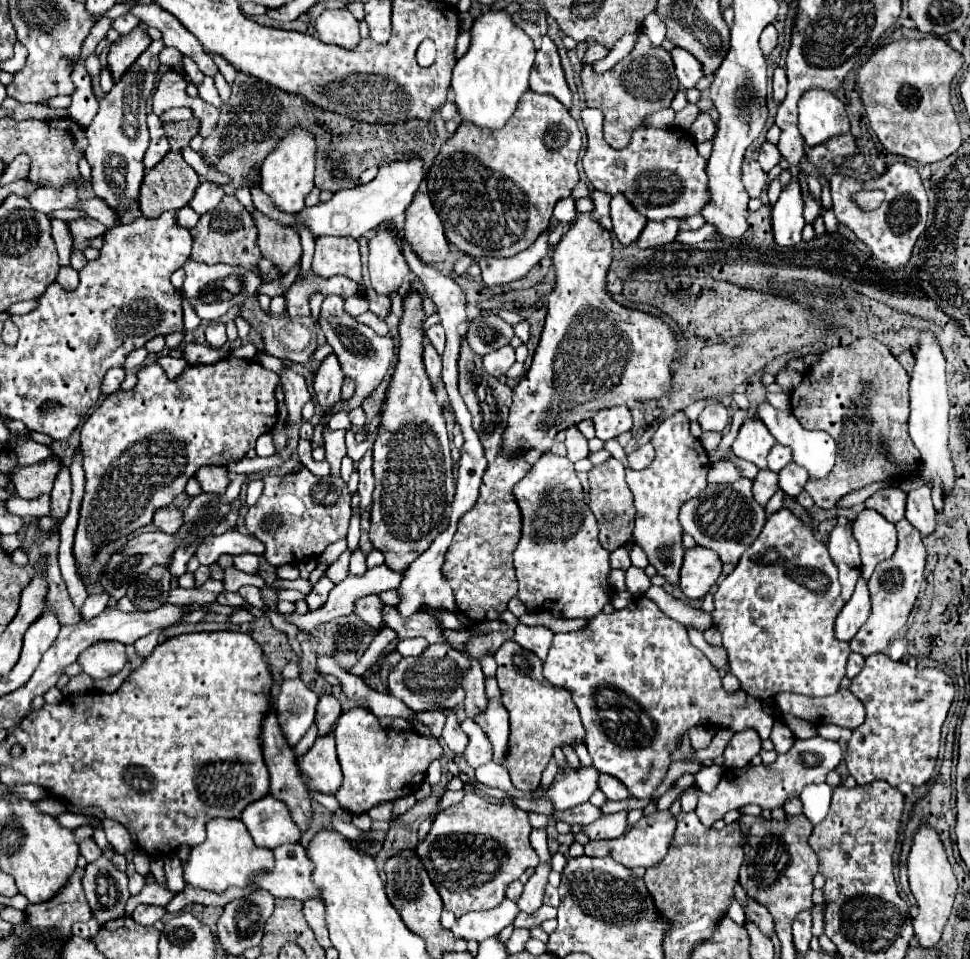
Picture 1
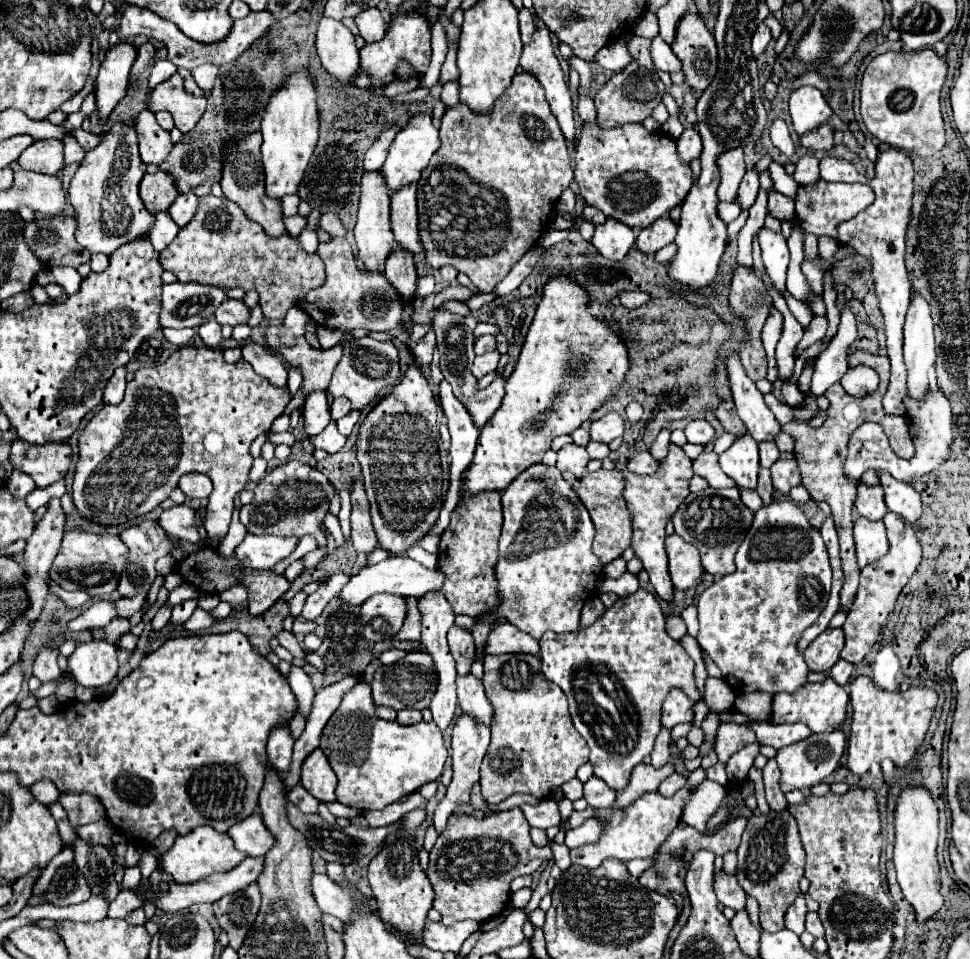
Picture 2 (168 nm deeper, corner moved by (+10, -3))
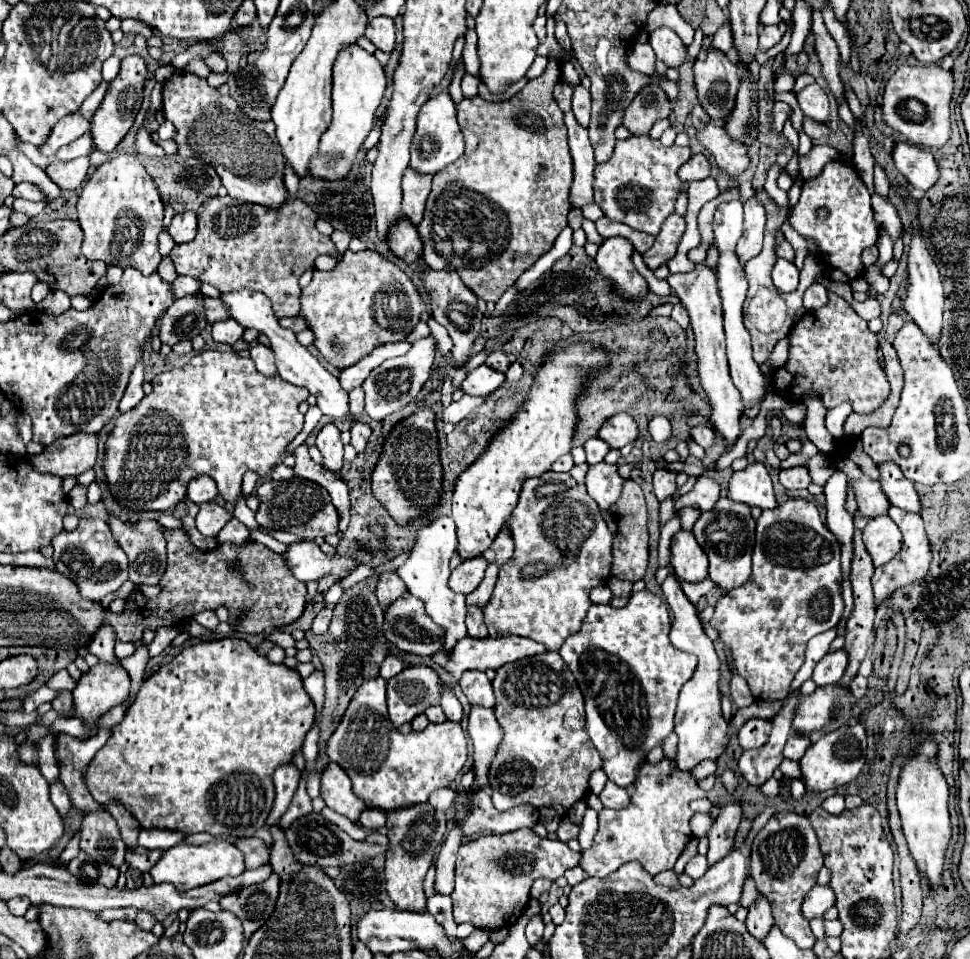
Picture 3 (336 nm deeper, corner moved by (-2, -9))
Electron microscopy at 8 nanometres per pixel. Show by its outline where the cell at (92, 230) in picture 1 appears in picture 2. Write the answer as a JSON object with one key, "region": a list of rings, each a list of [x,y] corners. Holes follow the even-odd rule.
{"region":[[[52,216],[24,226],[24,238],[34,254],[46,266],[72,266],[90,260],[90,252],[84,252],[76,244],[76,220],[70,216]]]}

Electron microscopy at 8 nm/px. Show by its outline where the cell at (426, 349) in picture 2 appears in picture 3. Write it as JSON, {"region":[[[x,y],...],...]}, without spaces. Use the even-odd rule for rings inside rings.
{"region":[[[430,318],[428,324],[430,324],[430,328],[432,328],[432,336],[436,336],[436,340],[438,340],[438,350],[440,350],[440,354],[448,354],[448,352],[452,350],[452,338],[450,338],[450,334],[446,332],[446,328],[442,328],[440,324],[436,324],[434,318]]]}

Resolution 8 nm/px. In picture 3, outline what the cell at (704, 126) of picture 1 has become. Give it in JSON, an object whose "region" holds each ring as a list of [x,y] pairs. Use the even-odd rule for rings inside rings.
{"region":[[[696,154],[692,156],[686,164],[680,166],[678,176],[682,182],[694,182],[694,180],[704,180],[710,176],[710,162],[706,160],[706,156]]]}

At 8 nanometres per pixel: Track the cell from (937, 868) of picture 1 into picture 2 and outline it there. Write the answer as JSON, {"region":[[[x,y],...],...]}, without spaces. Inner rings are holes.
{"region":[[[906,788],[898,796],[896,806],[896,844],[894,844],[894,866],[898,884],[904,898],[916,912],[916,922],[926,924],[944,904],[940,894],[940,868],[936,858],[938,842],[938,808],[926,788]]]}

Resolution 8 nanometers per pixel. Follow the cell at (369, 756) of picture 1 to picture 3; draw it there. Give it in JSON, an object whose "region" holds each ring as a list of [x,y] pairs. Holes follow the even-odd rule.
{"region":[[[372,678],[360,686],[360,690],[354,694],[340,726],[332,734],[326,754],[330,762],[336,762],[344,768],[344,772],[352,780],[354,794],[366,802],[368,808],[380,808],[384,812],[398,810],[404,806],[426,802],[432,790],[452,784],[458,778],[458,772],[462,770],[466,758],[468,758],[468,740],[462,732],[462,726],[458,722],[442,722],[442,724],[428,724],[422,732],[412,734],[400,734],[386,712],[386,680],[384,678]]]}

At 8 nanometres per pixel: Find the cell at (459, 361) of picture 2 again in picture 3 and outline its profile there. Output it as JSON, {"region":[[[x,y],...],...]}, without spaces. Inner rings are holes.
{"region":[[[424,268],[420,280],[422,280],[424,292],[430,296],[430,308],[432,308],[434,320],[438,324],[442,324],[450,332],[450,336],[454,340],[452,354],[454,354],[454,358],[458,362],[462,362],[470,354],[470,348],[472,348],[472,344],[476,340],[476,334],[480,332],[482,312],[476,308],[476,294],[470,290],[470,286],[466,286],[462,282],[462,278],[456,272]]]}

